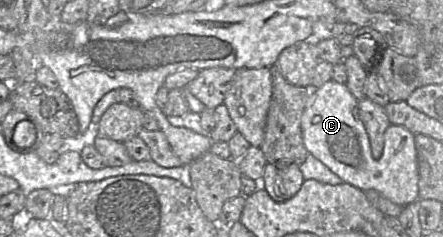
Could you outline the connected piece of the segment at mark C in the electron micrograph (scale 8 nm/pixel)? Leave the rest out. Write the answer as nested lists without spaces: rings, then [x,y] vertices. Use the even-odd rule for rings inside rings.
[[[330,80],[317,89],[308,101],[302,119],[302,136],[309,154],[326,165],[343,182],[362,191],[375,190],[400,206],[407,206],[419,199],[418,195],[418,163],[414,134],[399,125],[390,125],[384,133],[384,145],[381,156],[374,156],[369,137],[363,123],[358,117],[358,100],[352,95],[344,83]]]

